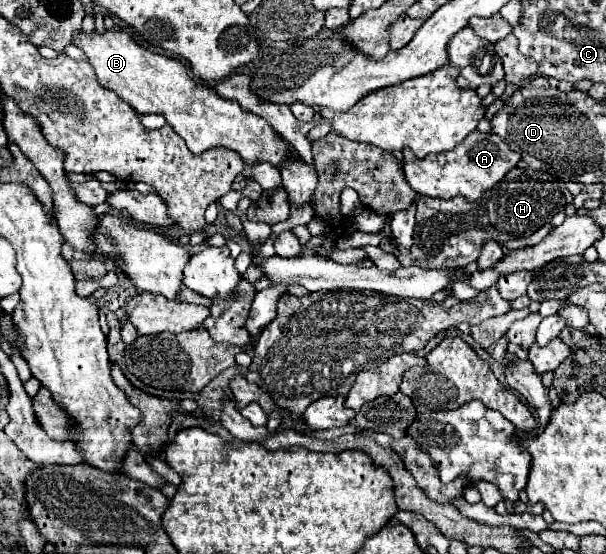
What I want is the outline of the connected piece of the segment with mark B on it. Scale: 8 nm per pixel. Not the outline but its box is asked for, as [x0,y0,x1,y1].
[73,30,289,168]

